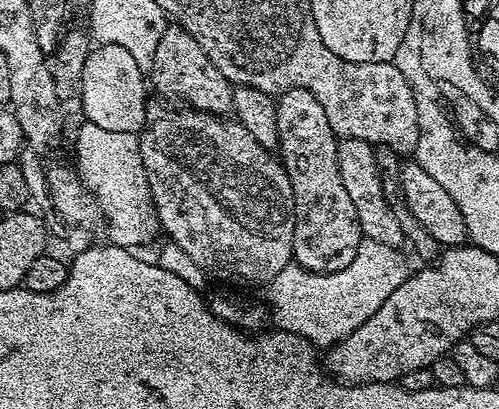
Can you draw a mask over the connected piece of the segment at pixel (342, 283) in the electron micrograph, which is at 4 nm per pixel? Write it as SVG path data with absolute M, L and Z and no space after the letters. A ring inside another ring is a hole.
M361 239L358 254L354 254L354 262L346 266L346 270L337 272L311 272L298 263L288 265L286 271L275 281L276 300L280 303L280 324L284 330L294 330L296 335L303 336L309 344L320 350L327 350L346 338L402 282L410 275L410 267L400 257L395 248L387 248L382 242Z

